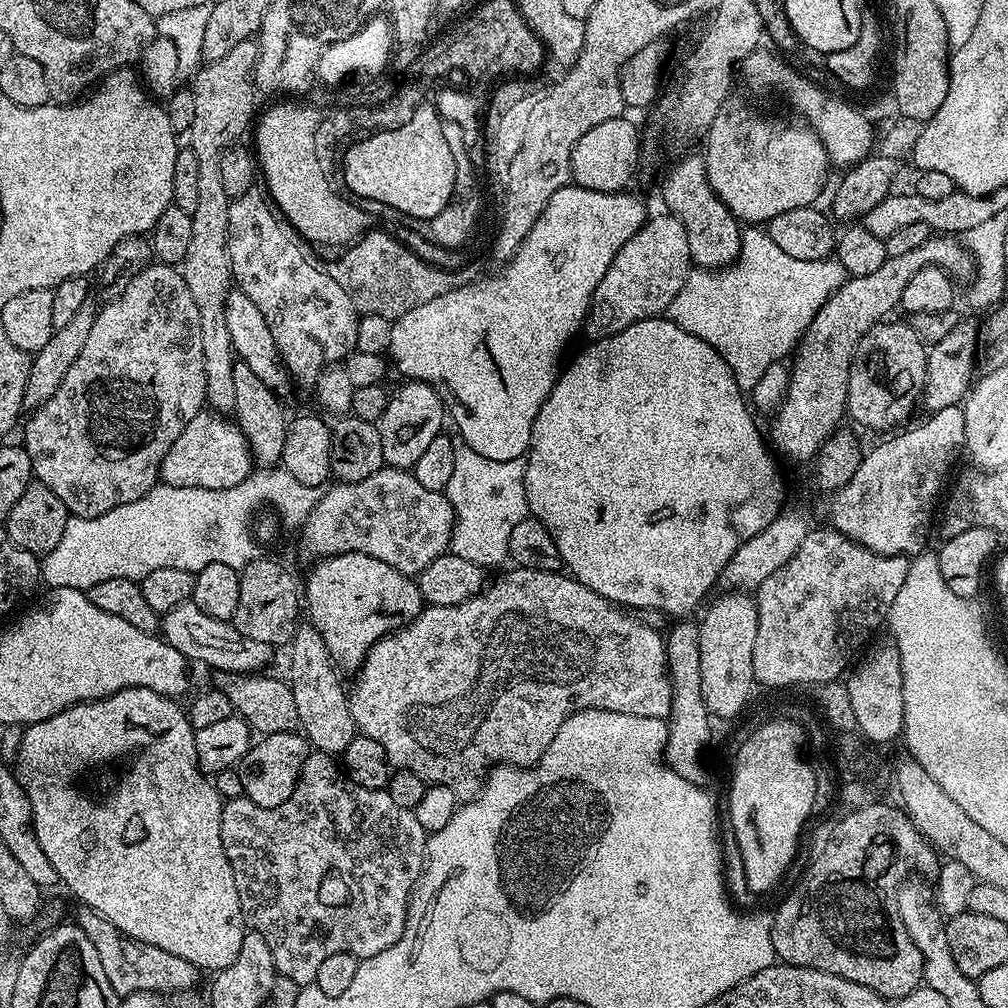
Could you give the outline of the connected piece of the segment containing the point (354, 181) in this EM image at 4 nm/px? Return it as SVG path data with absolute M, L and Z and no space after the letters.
M424 102L405 125L392 131L373 131L348 156L348 171L342 176L342 182L349 188L347 191L353 197L361 196L356 197L361 201L373 200L420 220L416 222L434 218L451 200L456 177L454 154L450 154L444 126L435 103Z

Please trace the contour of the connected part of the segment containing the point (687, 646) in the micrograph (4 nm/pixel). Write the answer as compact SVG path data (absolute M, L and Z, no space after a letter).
M694 619L678 621L666 634L668 673L671 678L671 713L666 720L668 725L665 759L682 778L692 784L703 785L704 752L712 736L712 716L702 698L702 668L699 623Z

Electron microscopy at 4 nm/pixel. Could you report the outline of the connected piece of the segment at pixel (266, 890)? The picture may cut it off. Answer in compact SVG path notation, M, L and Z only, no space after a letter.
M309 751L298 782L294 786L294 794L290 794L290 798L286 798L282 806L263 808L250 802L244 795L229 799L222 810L220 833L224 853L230 862L230 870L234 870L234 886L238 886L238 898L244 911L247 927L253 932L262 934L262 938L266 938L270 946L270 954L274 954L274 966L277 973L290 978L295 984L315 985L318 966L322 966L322 961L330 958L330 954L349 952L360 960L365 960L374 954L382 954L382 950L394 946L403 934L408 917L408 901L424 870L428 836L424 827L418 822L413 809L398 806L385 789L358 786L358 782L345 776L343 767L327 752Z

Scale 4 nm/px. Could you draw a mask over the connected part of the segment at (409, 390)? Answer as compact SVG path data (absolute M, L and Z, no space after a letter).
M421 380L404 382L404 385L397 392L393 391L389 395L386 410L382 410L382 418L378 421L380 437L382 438L382 458L385 465L390 468L415 469L418 458L422 458L423 452L430 447L430 442L434 442L434 438L441 435L443 428L440 427L443 426L444 420L446 424L446 409L435 388L422 383Z

